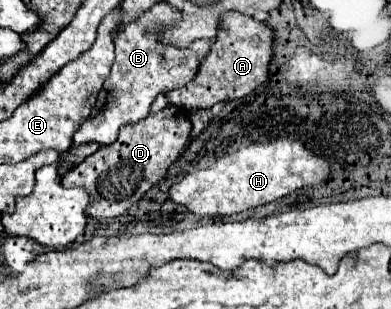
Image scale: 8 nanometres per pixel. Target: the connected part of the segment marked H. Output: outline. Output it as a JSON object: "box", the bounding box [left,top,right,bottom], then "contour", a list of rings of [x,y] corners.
{"box":[169,139,329,217],"contour":[[[275,139],[267,145],[249,145],[233,155],[221,157],[213,167],[187,173],[169,191],[171,199],[185,205],[199,217],[233,215],[289,195],[305,185],[317,185],[329,175],[325,159],[313,155],[295,139]]]}

